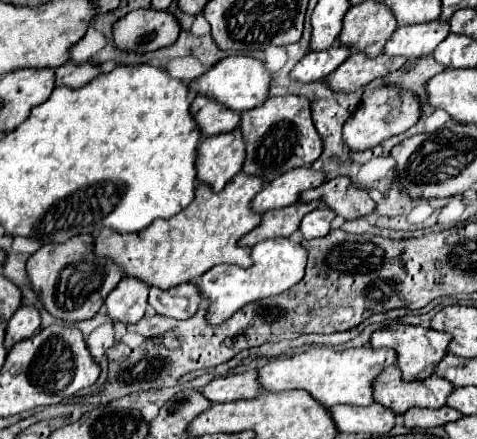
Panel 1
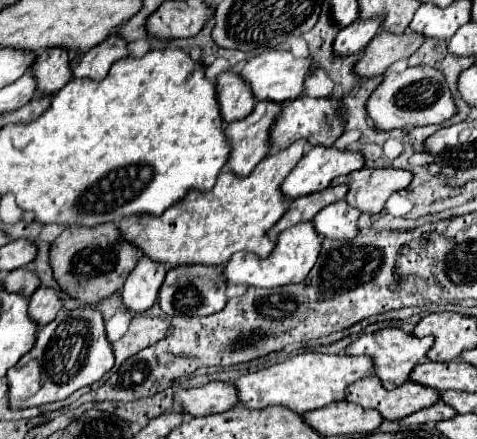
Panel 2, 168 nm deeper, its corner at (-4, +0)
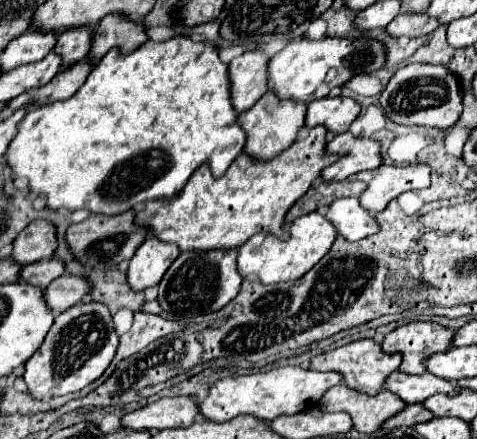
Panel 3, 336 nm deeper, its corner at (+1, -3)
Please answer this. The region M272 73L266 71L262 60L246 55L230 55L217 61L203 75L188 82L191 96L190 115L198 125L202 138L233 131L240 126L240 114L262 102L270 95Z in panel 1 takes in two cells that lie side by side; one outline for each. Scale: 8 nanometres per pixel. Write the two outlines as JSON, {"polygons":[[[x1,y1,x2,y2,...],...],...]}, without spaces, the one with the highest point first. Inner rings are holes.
{"polygons":[[[230,55,217,61,197,79,188,82,188,91,191,97,210,97,234,113,241,114,241,112,252,109,254,106,262,105,262,102,270,95,269,86,271,83,272,73,266,71,262,60,246,55]],[[206,96,191,97,190,115,198,125,202,138,229,133,240,126,240,114]]]}

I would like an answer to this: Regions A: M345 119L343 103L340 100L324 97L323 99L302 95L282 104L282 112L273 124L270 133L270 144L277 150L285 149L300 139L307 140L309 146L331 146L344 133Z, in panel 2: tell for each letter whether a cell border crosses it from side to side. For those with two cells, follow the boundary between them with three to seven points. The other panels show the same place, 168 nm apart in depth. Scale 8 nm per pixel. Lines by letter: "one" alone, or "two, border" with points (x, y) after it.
A: one

